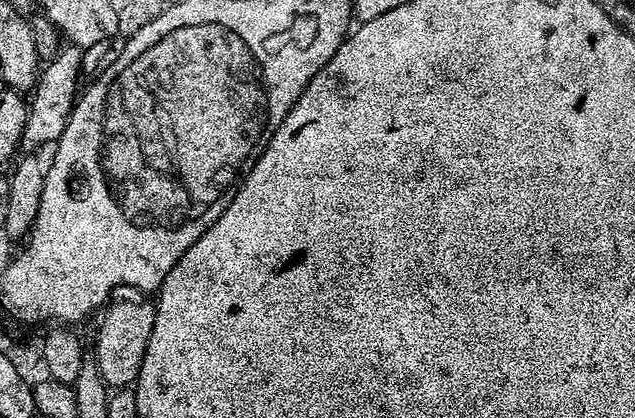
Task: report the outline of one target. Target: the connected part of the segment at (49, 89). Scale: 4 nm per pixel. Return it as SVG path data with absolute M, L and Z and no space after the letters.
M67 44L59 48L58 54L49 58L39 72L38 84L34 86L28 97L28 119L22 136L22 145L30 148L27 150L38 151L34 149L40 148L41 145L49 146L60 139L74 110L74 103L80 96L78 76L82 73L82 57L84 50L79 45Z

